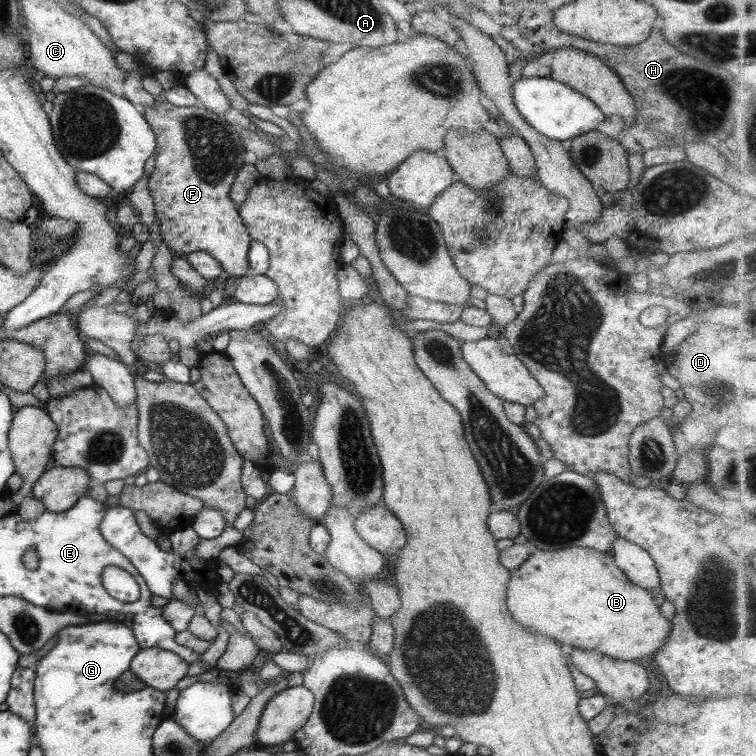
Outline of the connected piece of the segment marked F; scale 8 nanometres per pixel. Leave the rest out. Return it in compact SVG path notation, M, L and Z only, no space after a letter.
M163 99L145 106L141 112L156 136L155 167L148 176L147 190L154 202L154 216L162 241L176 256L199 250L207 251L228 276L242 277L248 274L250 236L237 213L238 208L228 195L229 186L233 184L239 168L249 160L235 127L227 123L223 116L203 107L175 106Z

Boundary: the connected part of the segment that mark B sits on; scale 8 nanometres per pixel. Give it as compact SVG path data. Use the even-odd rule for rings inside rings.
M569 547L559 550L539 550L509 573L506 582L505 606L511 618L523 629L553 639L559 646L573 649L595 650L615 661L633 661L645 654L657 652L663 638L671 630L670 621L659 614L651 596L633 586L612 557L589 547Z

